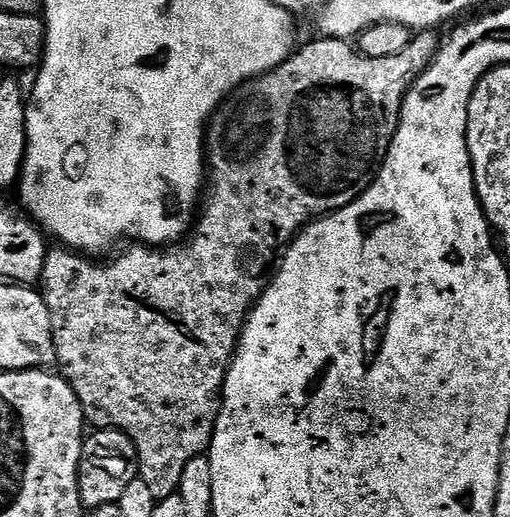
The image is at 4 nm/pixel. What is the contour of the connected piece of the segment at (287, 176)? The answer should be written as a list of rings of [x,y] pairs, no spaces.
[[[434,30],[419,31],[417,34],[411,35],[410,44],[404,46],[404,50],[400,50],[400,54],[391,54],[388,58],[368,58],[367,56],[361,55],[353,43],[344,40],[335,40],[333,38],[317,38],[318,40],[312,41],[311,44],[304,45],[303,48],[301,45],[301,47],[291,54],[285,62],[280,66],[276,66],[271,72],[266,72],[264,75],[256,77],[255,80],[248,80],[245,84],[241,84],[239,88],[234,89],[234,91],[231,92],[221,104],[219,104],[218,111],[214,113],[208,125],[208,184],[209,187],[212,186],[214,189],[212,189],[211,192],[209,189],[208,199],[205,201],[204,207],[201,211],[197,213],[196,223],[193,225],[192,231],[189,233],[188,239],[185,241],[185,244],[187,243],[186,248],[180,249],[179,252],[176,250],[177,247],[174,246],[166,246],[161,250],[155,250],[150,246],[130,246],[134,248],[128,249],[127,252],[120,253],[115,260],[110,260],[107,264],[97,264],[97,262],[94,261],[97,259],[91,258],[86,254],[79,254],[77,251],[71,250],[65,246],[54,246],[47,251],[46,266],[40,281],[40,291],[44,298],[44,302],[48,306],[48,314],[52,318],[54,345],[56,346],[56,354],[58,355],[56,361],[57,367],[62,367],[59,368],[61,375],[66,377],[66,381],[72,386],[76,398],[82,404],[84,409],[84,420],[87,425],[95,424],[93,427],[98,430],[103,428],[113,428],[114,431],[123,432],[128,438],[132,438],[132,442],[136,446],[136,454],[138,455],[138,476],[144,482],[148,482],[148,487],[152,489],[152,494],[158,501],[177,493],[178,487],[180,486],[180,478],[184,474],[184,466],[188,466],[188,462],[192,462],[192,458],[203,455],[203,453],[205,453],[210,447],[210,440],[214,436],[214,427],[218,421],[218,411],[222,409],[222,387],[226,385],[226,372],[230,369],[230,364],[234,361],[235,352],[238,351],[238,339],[242,337],[242,330],[246,327],[246,318],[250,314],[250,309],[253,308],[254,305],[258,303],[258,299],[265,294],[266,287],[269,286],[270,281],[274,278],[274,273],[276,271],[276,257],[283,250],[290,247],[291,240],[293,240],[294,237],[310,223],[310,221],[319,219],[323,216],[329,216],[332,212],[338,212],[344,206],[351,204],[353,200],[358,200],[362,197],[362,195],[364,195],[372,186],[372,182],[377,178],[380,174],[380,170],[384,166],[388,150],[394,141],[394,135],[398,129],[398,124],[402,120],[402,103],[405,102],[406,96],[410,92],[410,87],[412,87],[415,82],[417,82],[418,79],[429,70],[430,63],[438,57],[439,52],[442,50],[444,40],[443,37],[438,37],[438,34],[439,33]]]

